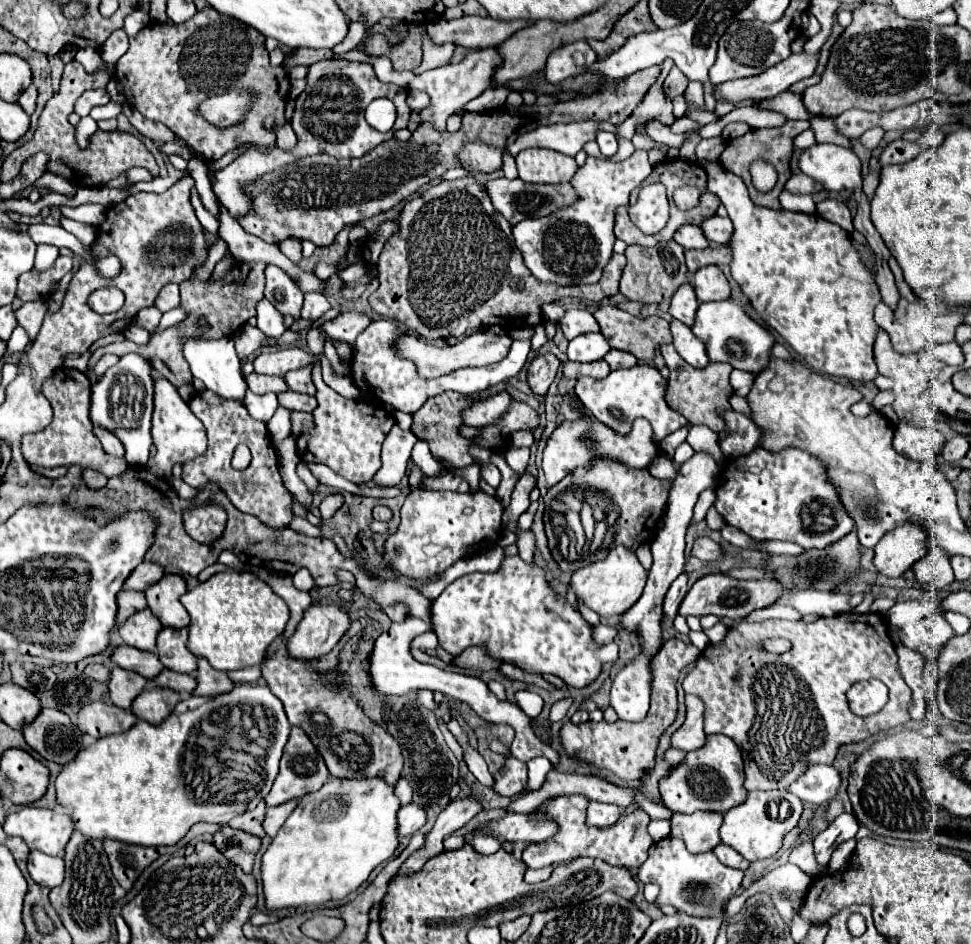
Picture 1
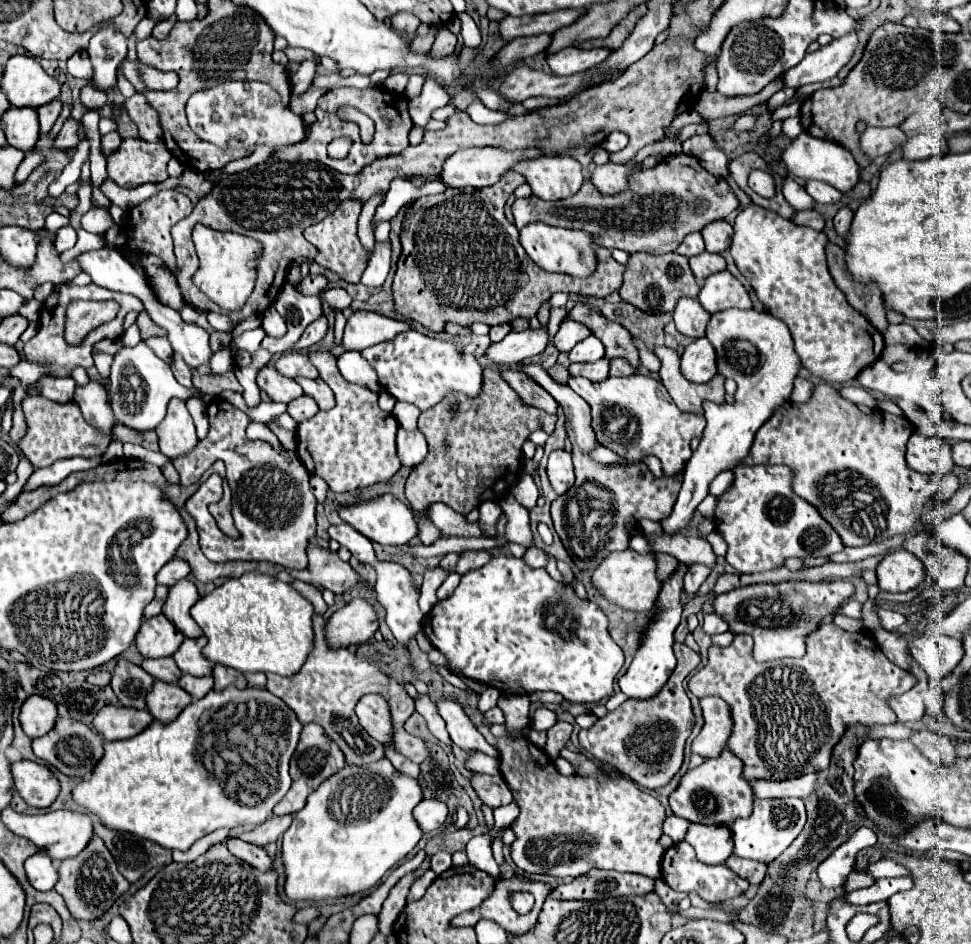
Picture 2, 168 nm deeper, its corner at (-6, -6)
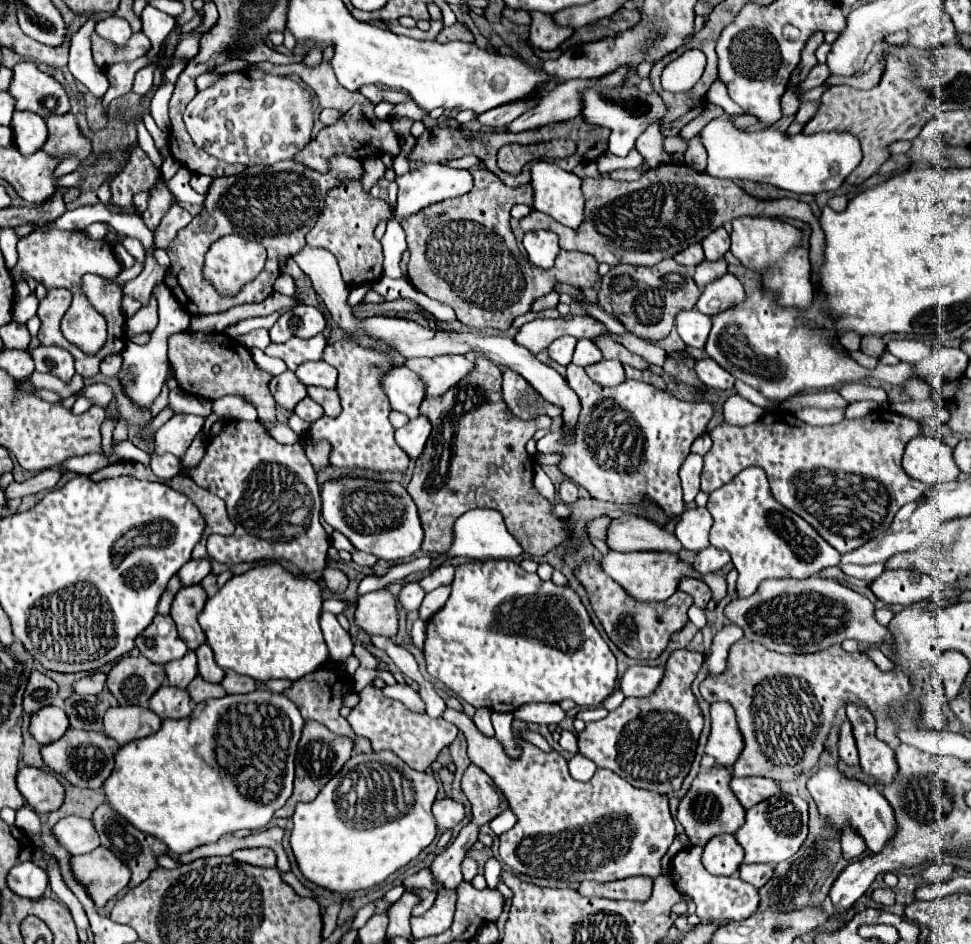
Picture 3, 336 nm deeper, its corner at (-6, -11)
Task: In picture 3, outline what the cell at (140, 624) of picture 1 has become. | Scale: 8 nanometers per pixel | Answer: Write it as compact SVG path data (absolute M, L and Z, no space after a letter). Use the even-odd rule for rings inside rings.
M157 614L149 628L145 628L141 636L137 636L135 646L153 664L167 664L171 660L179 660L187 652L187 644L179 638L171 616L161 614Z

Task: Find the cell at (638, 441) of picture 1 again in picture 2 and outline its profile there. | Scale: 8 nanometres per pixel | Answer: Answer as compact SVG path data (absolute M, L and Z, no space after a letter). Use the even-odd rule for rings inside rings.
M555 449L547 461L547 475L549 475L551 487L555 489L557 495L563 495L567 489L571 489L573 481L575 481L571 453L567 453L563 449Z

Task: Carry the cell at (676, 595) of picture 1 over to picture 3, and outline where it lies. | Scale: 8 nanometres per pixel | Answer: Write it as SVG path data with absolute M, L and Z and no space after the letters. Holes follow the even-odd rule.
M709 546L709 548L701 550L701 552L695 556L693 566L697 568L697 572L707 574L707 572L717 572L717 570L721 570L729 560L731 560L731 558L729 558L729 552L719 550L719 548L715 548L715 546Z

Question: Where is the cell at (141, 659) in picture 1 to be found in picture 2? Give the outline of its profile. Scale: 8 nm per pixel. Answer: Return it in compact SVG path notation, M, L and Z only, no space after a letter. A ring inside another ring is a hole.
M171 657L161 659L143 659L143 667L149 675L153 675L159 681L177 681L181 677L179 667Z

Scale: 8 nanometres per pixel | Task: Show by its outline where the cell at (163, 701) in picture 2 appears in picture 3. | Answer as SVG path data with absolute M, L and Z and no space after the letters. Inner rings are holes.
M163 684L151 696L149 708L157 716L161 716L161 720L165 720L165 718L173 718L173 720L187 718L193 712L193 704L191 704L189 692L181 690L181 688L175 688L175 686L169 686L169 684Z

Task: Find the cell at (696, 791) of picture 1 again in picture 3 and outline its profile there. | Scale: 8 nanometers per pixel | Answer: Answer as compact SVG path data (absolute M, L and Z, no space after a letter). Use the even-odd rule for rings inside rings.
M723 766L709 768L701 772L695 780L687 796L681 800L677 810L677 820L683 824L685 834L693 846L705 846L717 834L735 834L745 824L745 808L741 808L739 800L733 796L729 788L731 774Z

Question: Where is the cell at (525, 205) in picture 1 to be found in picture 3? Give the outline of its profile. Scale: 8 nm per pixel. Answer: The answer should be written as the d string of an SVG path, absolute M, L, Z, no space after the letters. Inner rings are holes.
M661 164L645 172L637 182L619 182L607 176L585 178L585 224L571 230L537 210L521 220L525 232L551 230L559 236L563 250L577 250L595 256L595 260L617 266L621 262L633 266L655 266L665 258L673 258L689 244L701 242L709 232L737 216L789 216L803 220L805 204L789 198L757 200L745 194L733 180L697 174L687 164Z

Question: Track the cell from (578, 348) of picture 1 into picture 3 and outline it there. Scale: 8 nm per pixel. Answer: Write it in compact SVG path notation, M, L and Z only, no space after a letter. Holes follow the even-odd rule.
M577 340L575 352L573 352L573 364L585 368L589 364L599 362L601 358L603 358L601 350L595 346L595 342L591 342L591 340Z

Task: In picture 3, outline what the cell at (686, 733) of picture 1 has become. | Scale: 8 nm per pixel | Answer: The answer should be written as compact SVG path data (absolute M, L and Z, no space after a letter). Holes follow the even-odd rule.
M729 702L711 704L711 734L705 752L713 756L719 766L733 766L741 756L743 746L745 742L733 706Z

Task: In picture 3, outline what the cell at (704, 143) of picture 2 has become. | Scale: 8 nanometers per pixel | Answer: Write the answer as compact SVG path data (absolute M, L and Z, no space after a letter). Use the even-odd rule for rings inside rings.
M679 135L668 137L663 142L663 148L666 153L672 155L674 153L684 153L687 150L688 141L681 139Z

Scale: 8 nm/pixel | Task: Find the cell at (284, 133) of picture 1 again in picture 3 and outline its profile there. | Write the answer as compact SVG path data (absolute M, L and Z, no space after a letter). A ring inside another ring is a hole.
M251 68L245 72L223 74L209 88L197 92L197 96L187 104L183 120L187 124L187 132L191 134L195 146L205 150L207 154L229 164L271 166L281 160L291 160L299 150L303 150L311 142L315 112L313 112L311 94L303 86L299 86L291 76L275 76Z

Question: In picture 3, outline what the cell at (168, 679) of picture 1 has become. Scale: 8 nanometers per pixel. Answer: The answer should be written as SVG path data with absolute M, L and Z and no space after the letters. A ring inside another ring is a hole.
M197 676L189 686L187 686L187 692L191 696L191 700L195 704L203 702L203 700L209 700L209 698L223 698L227 692L223 690L221 684L211 684L211 682L205 682L201 676Z

